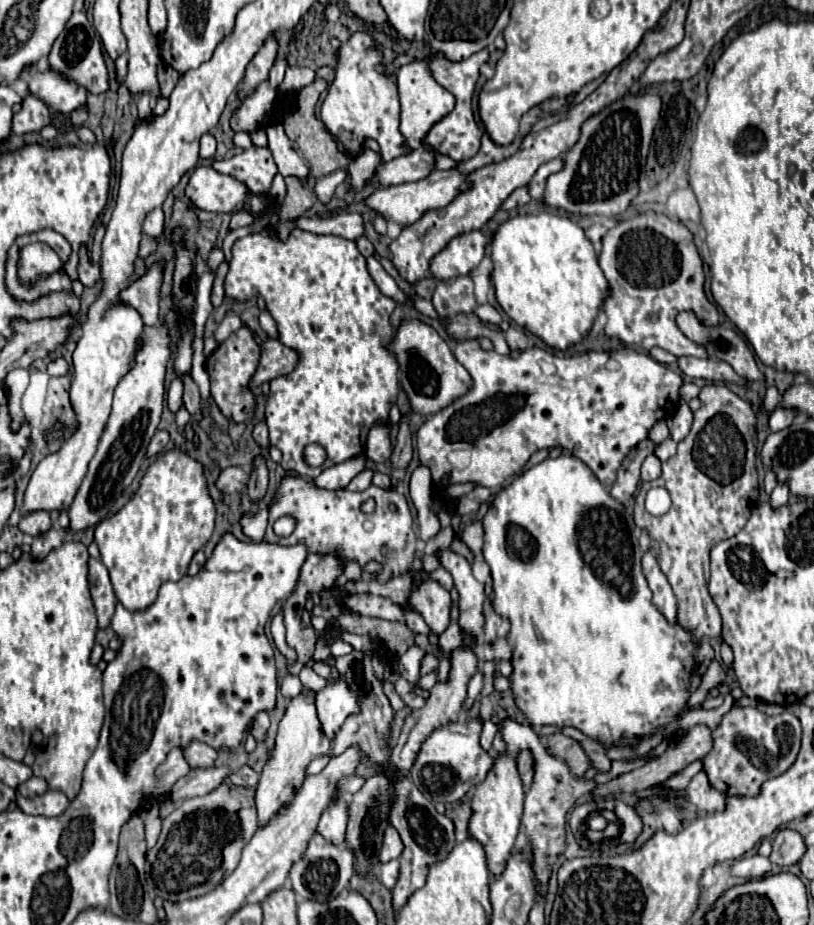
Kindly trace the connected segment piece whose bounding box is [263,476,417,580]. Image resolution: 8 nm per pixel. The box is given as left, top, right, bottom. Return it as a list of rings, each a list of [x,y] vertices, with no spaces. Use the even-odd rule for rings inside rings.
[[[287,476],[281,480],[277,488],[277,500],[269,506],[269,524],[263,540],[283,546],[305,542],[309,552],[319,552],[319,554],[337,552],[343,558],[347,558],[347,562],[355,558],[361,566],[369,560],[377,560],[383,564],[383,572],[377,576],[377,580],[389,580],[391,576],[399,576],[411,568],[417,536],[413,532],[413,518],[407,500],[403,494],[395,490],[381,490],[377,486],[369,486],[363,492],[349,492],[345,488],[321,490],[301,476]],[[367,498],[373,498],[377,504],[373,514],[363,514],[359,510],[359,506]],[[391,502],[397,506],[395,512],[389,510]],[[285,514],[295,516],[297,528],[291,536],[281,538],[273,532],[273,522]]]

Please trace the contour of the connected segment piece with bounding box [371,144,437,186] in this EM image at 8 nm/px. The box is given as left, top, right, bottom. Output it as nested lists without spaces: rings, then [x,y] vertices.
[[[421,144],[421,148],[411,150],[409,154],[403,154],[387,164],[381,164],[371,184],[379,182],[385,186],[395,186],[403,182],[423,180],[425,176],[429,176],[429,172],[435,170],[435,158],[437,152],[427,144]]]

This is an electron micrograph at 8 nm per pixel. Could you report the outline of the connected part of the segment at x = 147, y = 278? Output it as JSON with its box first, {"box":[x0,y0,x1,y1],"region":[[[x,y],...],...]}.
{"box":[119,266,161,326],"region":[[[153,266],[143,278],[135,280],[127,290],[123,290],[119,296],[129,306],[137,308],[143,316],[145,326],[157,324],[157,302],[159,302],[159,288],[161,288],[161,268]]]}

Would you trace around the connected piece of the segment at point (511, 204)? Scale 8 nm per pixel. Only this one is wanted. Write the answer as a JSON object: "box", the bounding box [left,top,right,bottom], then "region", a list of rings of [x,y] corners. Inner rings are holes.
{"box":[503,186,531,210],"region":[[[523,186],[523,188],[517,188],[517,190],[503,202],[503,208],[505,208],[505,210],[515,210],[515,208],[519,208],[519,206],[525,206],[529,200],[531,200],[529,188]]]}

